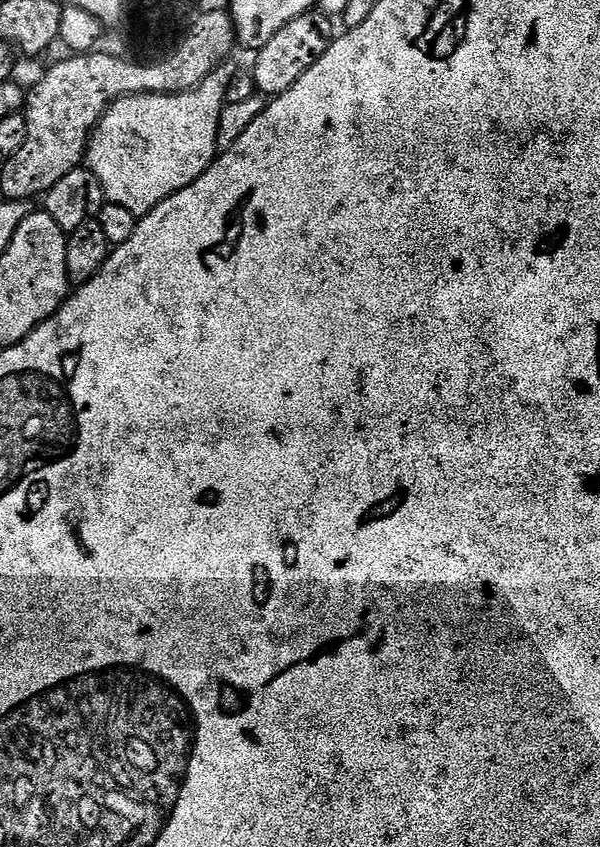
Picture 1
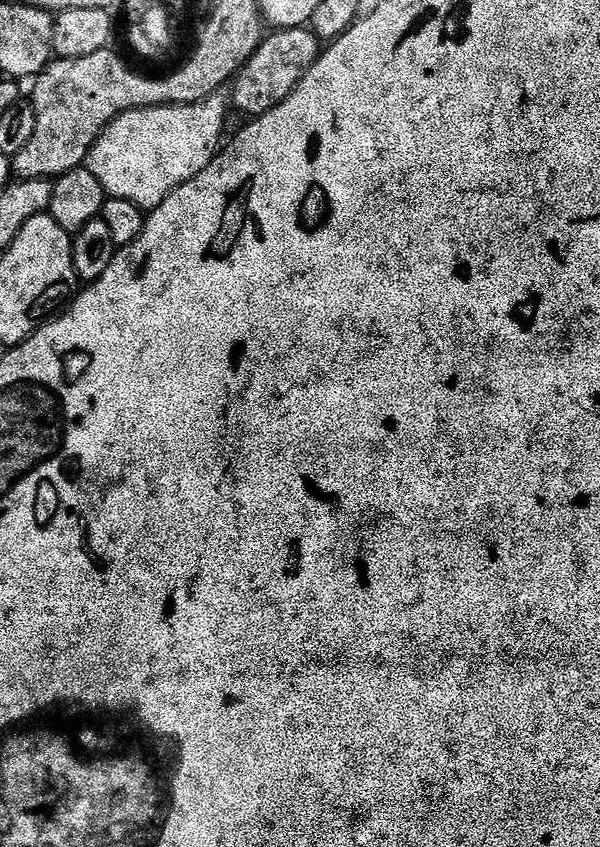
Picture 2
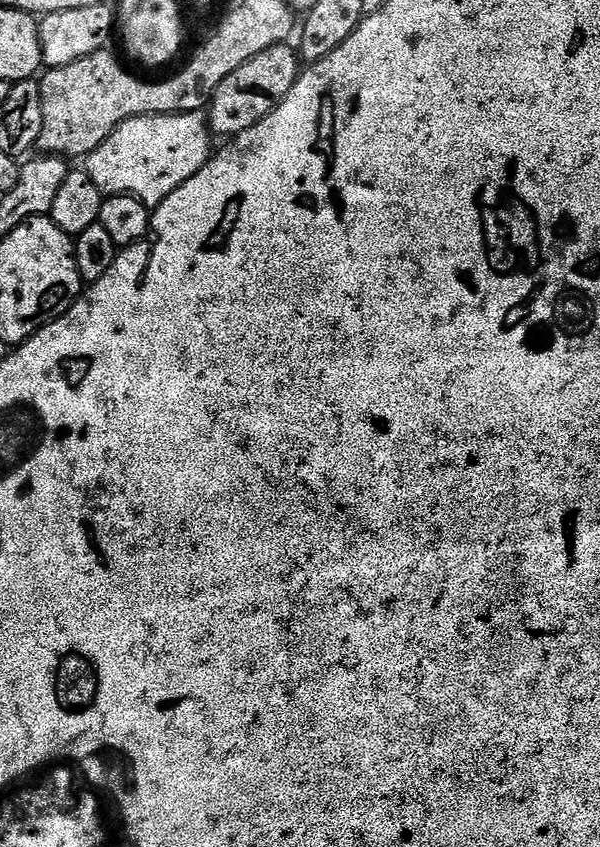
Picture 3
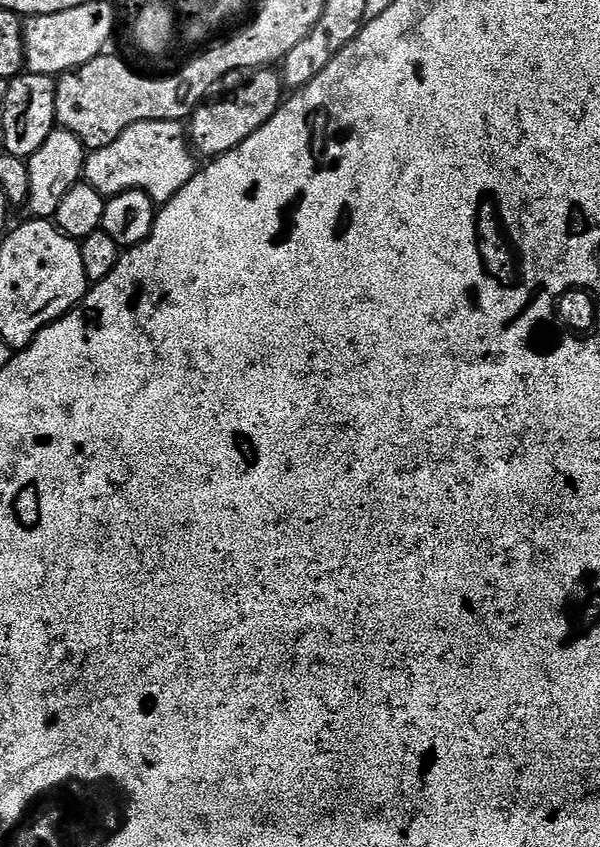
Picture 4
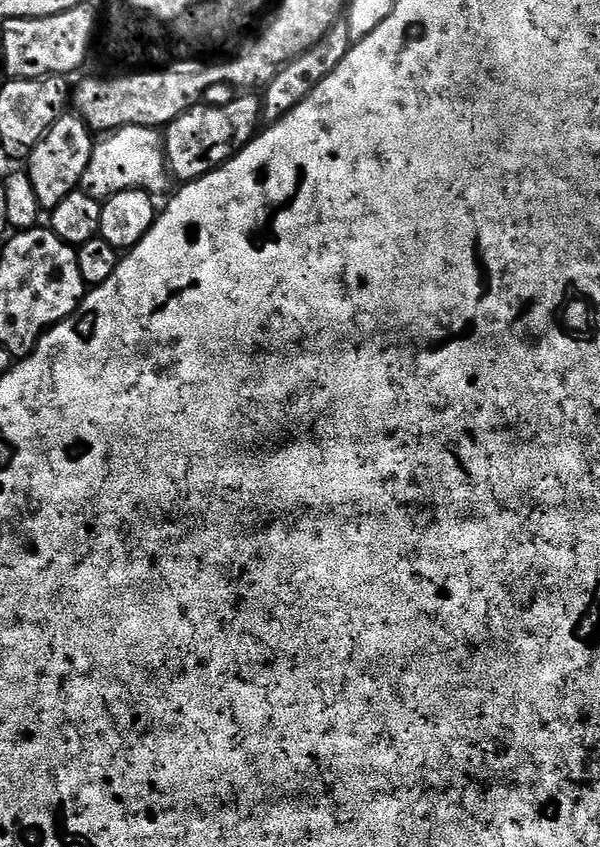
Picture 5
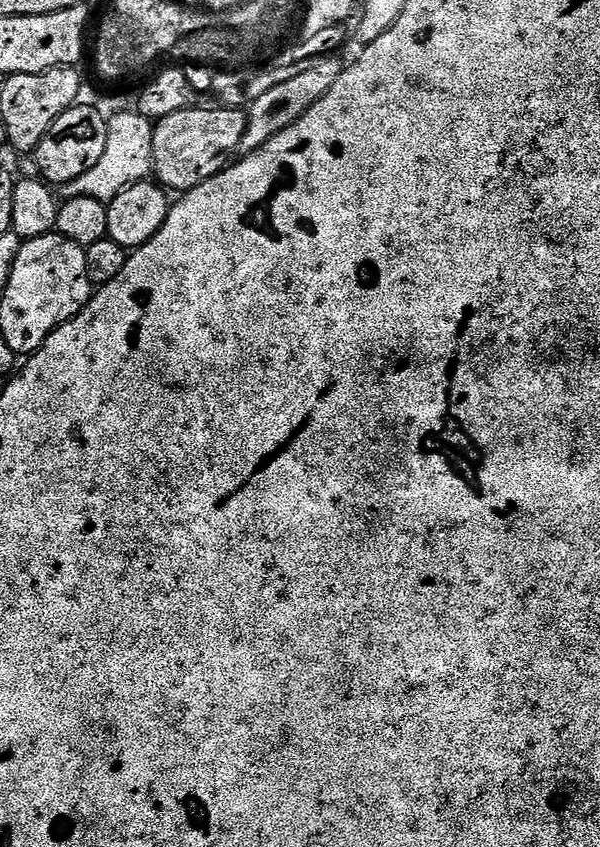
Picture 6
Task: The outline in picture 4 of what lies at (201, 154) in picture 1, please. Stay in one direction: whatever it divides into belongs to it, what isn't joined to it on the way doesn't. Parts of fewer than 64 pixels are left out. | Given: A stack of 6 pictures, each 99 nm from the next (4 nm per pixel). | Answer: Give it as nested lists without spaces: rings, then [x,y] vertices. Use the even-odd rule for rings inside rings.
[[[181,121],[138,122],[122,130],[122,134],[118,134],[110,146],[93,148],[85,155],[83,179],[105,198],[138,190],[150,197],[153,204],[162,206],[174,198],[174,194],[178,194],[178,190],[182,190],[190,178],[196,176],[198,163],[195,159],[197,157],[190,147],[185,125]]]

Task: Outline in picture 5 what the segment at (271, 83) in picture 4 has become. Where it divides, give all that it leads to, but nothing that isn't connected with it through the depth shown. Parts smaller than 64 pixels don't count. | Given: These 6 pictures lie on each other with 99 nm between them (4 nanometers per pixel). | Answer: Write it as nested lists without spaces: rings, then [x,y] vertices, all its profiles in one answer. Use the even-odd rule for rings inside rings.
[[[240,94],[237,100],[225,104],[201,102],[170,121],[163,133],[164,153],[168,156],[171,175],[175,179],[177,176],[177,181],[196,180],[212,172],[252,141],[262,124],[261,97],[252,95],[256,94]]]

